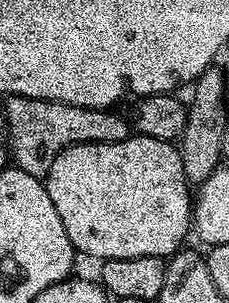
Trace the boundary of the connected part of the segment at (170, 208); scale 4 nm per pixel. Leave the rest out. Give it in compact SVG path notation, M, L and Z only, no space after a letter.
M132 134L112 144L74 144L53 162L45 183L76 253L96 256L99 262L146 256L170 258L184 247L183 239L193 228L193 192L185 178L180 149L169 140Z

